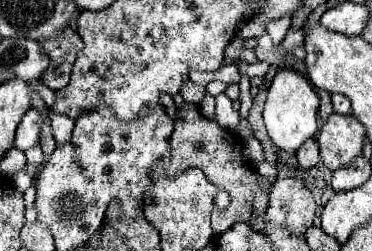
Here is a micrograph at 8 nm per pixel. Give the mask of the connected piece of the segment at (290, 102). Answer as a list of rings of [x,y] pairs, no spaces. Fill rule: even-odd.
[[[280,69],[274,75],[264,105],[264,123],[272,143],[284,151],[298,151],[298,147],[318,131],[316,117],[318,117],[318,95],[312,83],[292,69]]]

